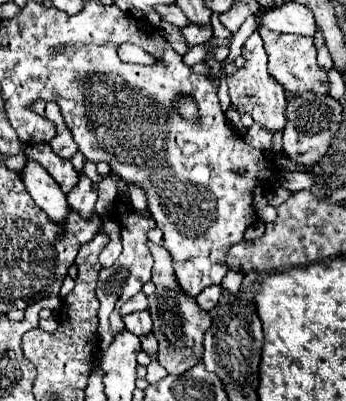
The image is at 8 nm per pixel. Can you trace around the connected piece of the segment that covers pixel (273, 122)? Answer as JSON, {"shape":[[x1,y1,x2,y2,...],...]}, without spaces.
{"shape":[[253,32,247,42,243,44,243,56,249,62,251,60,251,84,243,84,243,88,251,88,251,116,255,122,263,124,265,128,269,128,271,132,277,132,285,126,285,92,283,88,279,88,279,82,267,72,267,54,263,48,263,40,259,36,259,32]]}

